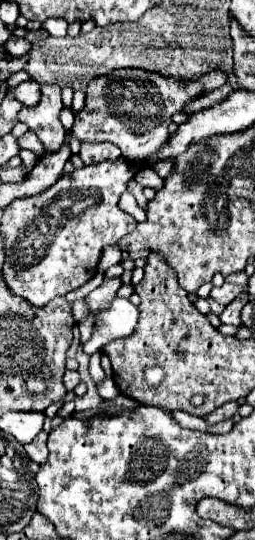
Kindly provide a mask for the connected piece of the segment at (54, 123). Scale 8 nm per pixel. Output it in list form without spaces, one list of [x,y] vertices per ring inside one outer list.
[[[48,83],[40,87],[40,103],[36,107],[24,107],[18,115],[18,121],[26,123],[30,131],[38,135],[38,139],[44,145],[44,153],[38,157],[42,159],[44,155],[56,153],[66,137],[66,129],[60,123],[60,111],[62,111],[62,97],[60,85]]]

